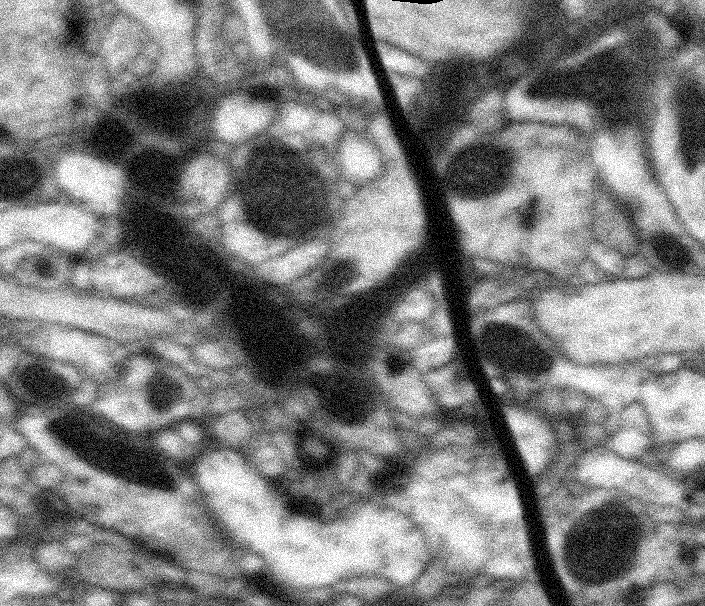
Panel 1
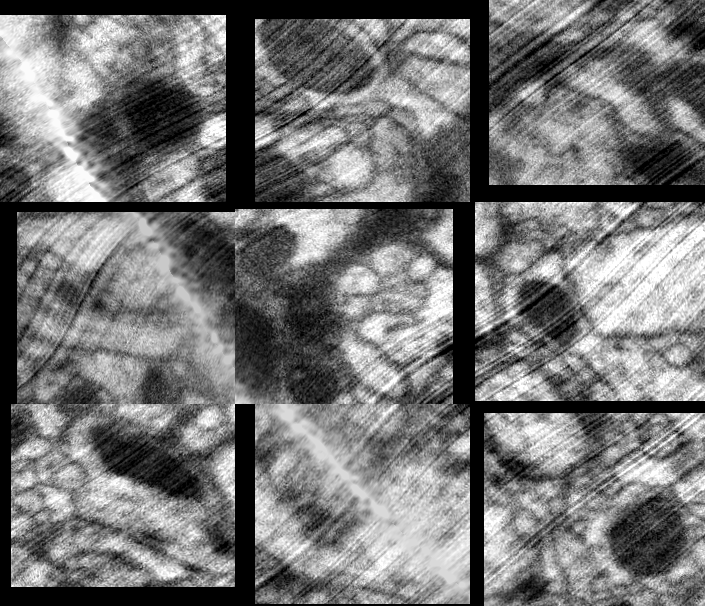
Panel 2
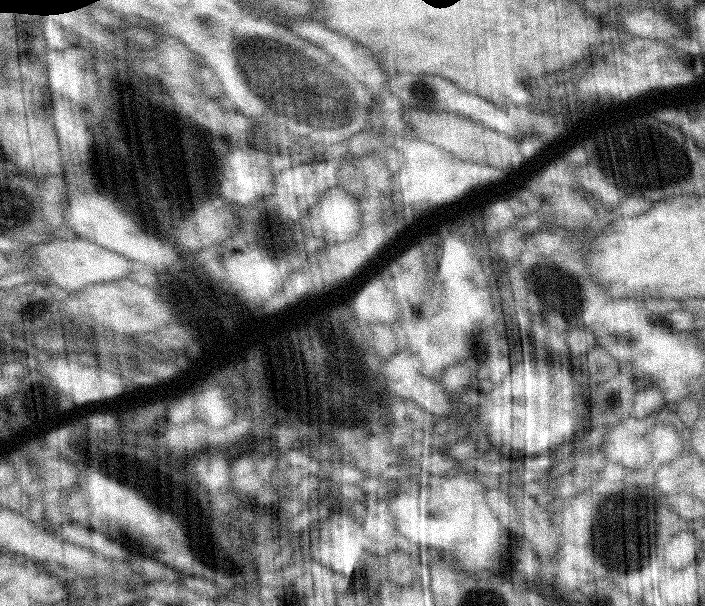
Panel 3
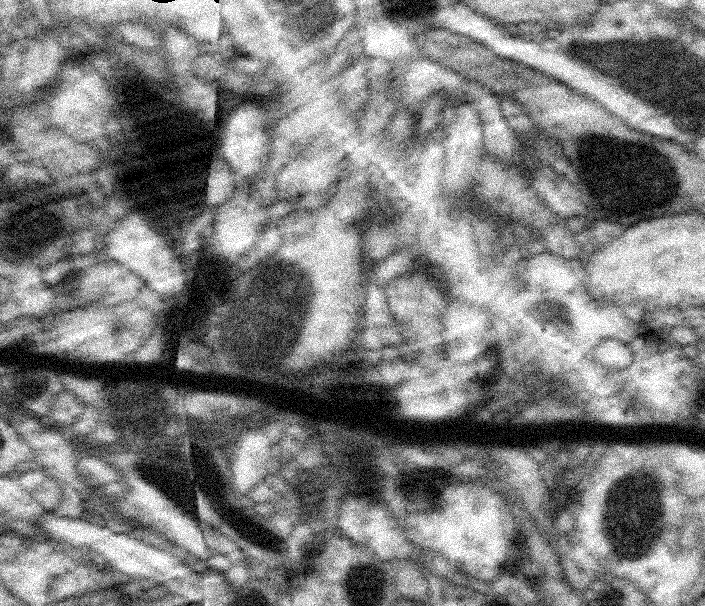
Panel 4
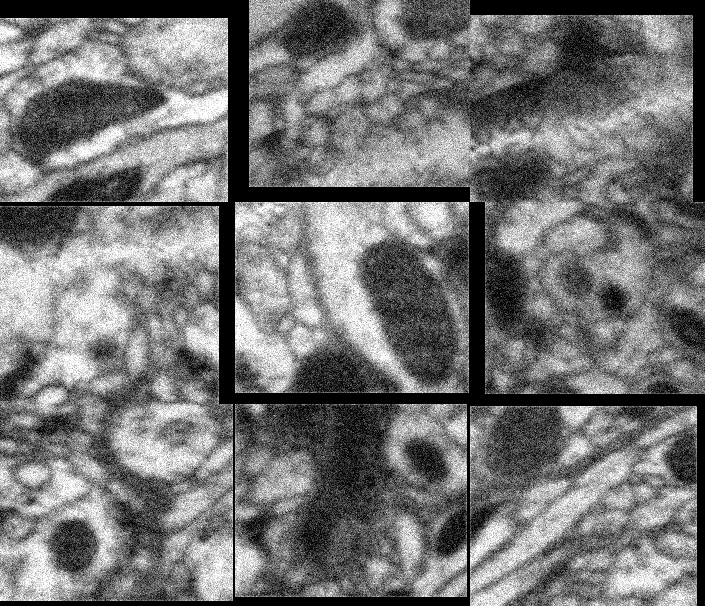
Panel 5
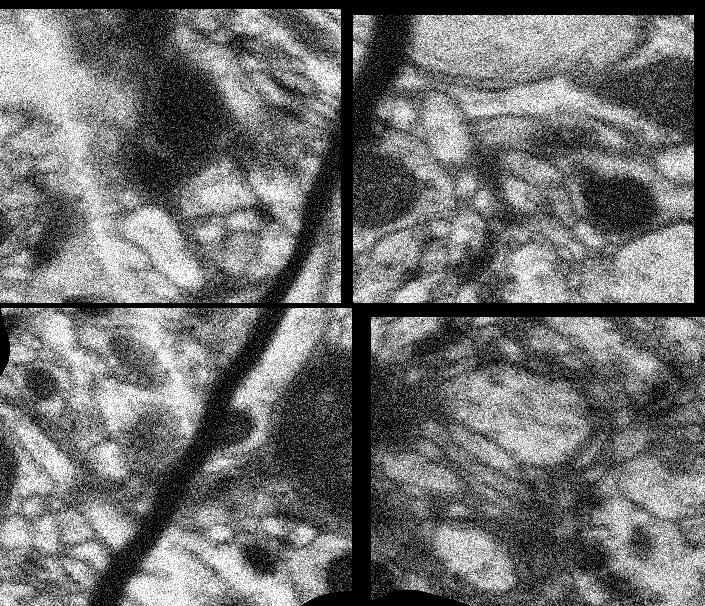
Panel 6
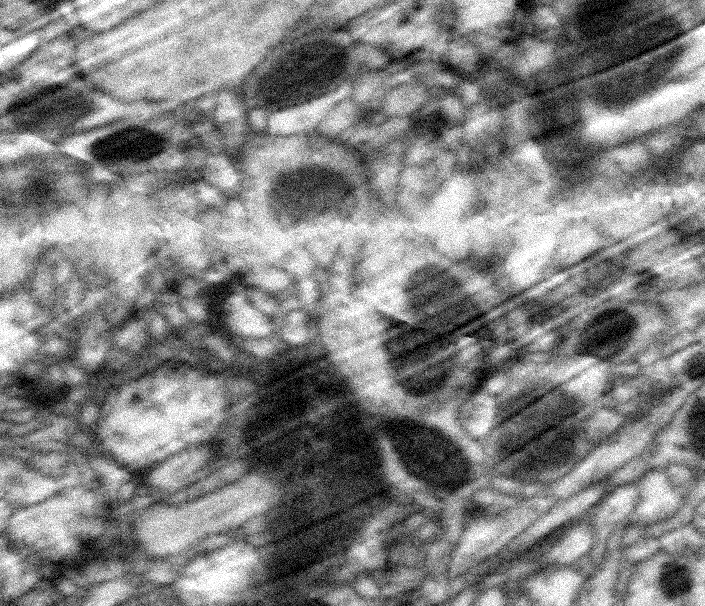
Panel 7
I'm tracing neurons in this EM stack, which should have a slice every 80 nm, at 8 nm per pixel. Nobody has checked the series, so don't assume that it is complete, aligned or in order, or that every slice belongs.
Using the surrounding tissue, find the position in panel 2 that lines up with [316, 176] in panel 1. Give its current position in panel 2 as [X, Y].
[302, 174]

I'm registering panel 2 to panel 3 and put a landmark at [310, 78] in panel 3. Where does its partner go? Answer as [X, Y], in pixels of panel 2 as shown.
[327, 44]

